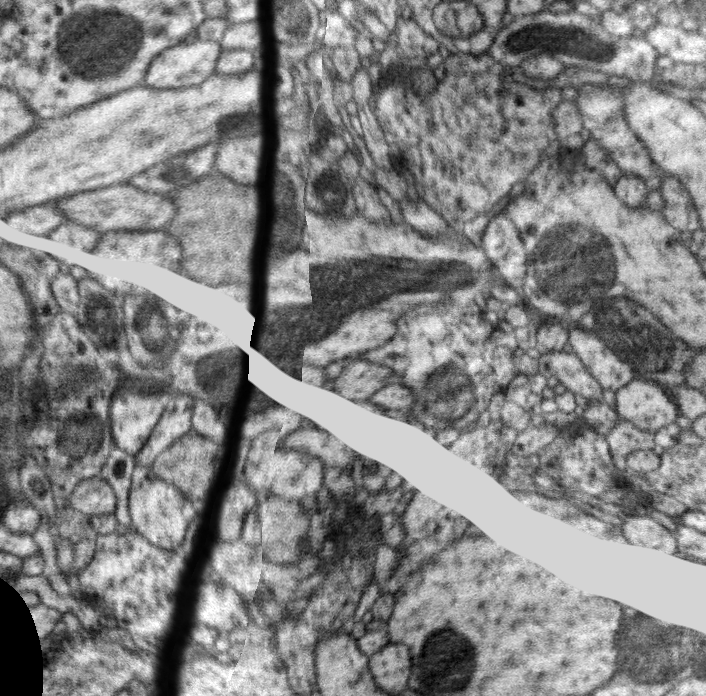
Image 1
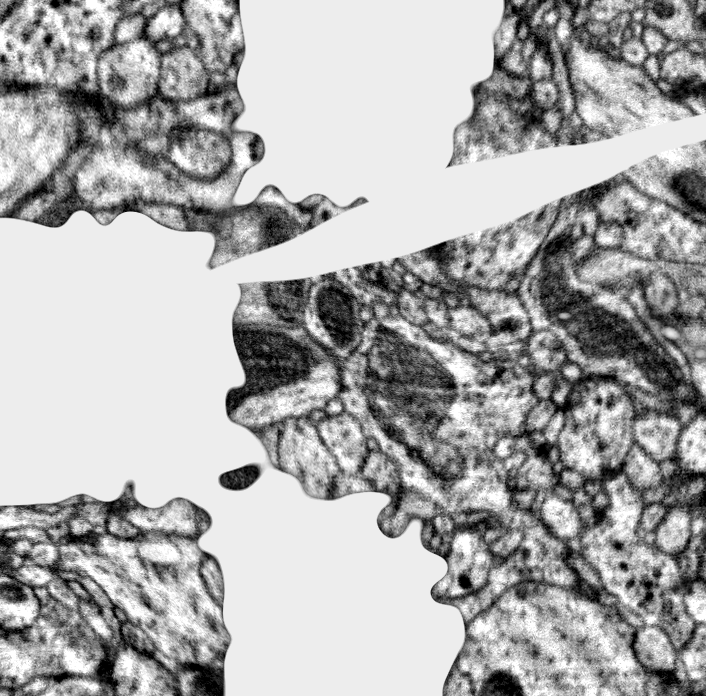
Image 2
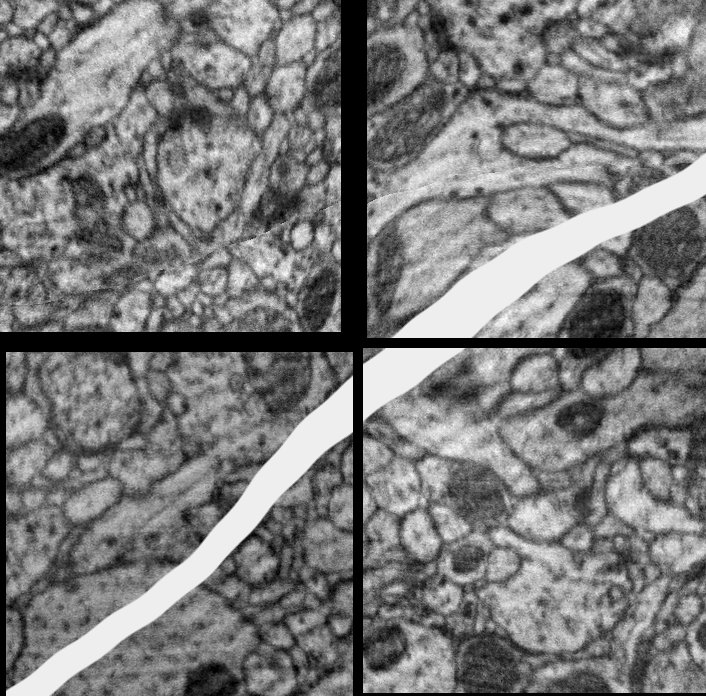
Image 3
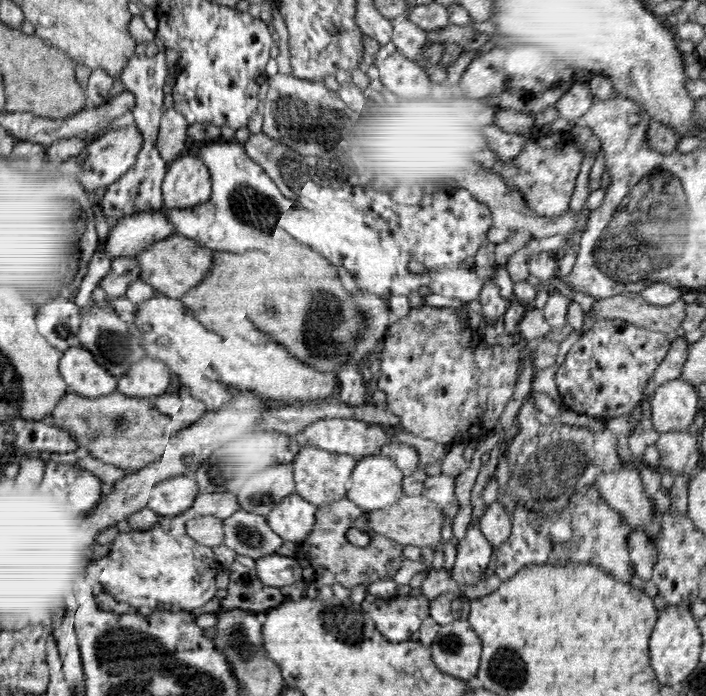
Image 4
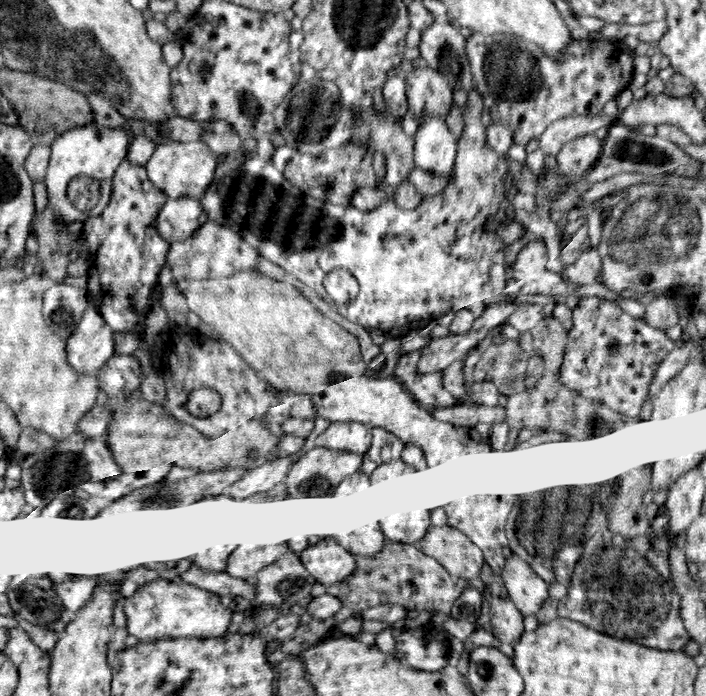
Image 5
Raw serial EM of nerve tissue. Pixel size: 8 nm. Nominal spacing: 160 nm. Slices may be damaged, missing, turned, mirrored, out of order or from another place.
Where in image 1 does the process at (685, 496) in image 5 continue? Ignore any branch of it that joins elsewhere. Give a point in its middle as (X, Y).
(611, 373)

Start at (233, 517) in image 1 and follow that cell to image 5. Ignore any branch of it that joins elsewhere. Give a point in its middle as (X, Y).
(330, 562)

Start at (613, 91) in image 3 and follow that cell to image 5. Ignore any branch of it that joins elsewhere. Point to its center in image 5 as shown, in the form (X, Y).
(92, 150)

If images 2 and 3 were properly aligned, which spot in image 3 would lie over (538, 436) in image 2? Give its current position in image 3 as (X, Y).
(157, 408)

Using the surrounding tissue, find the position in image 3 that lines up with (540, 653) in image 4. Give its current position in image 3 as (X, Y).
(164, 678)

